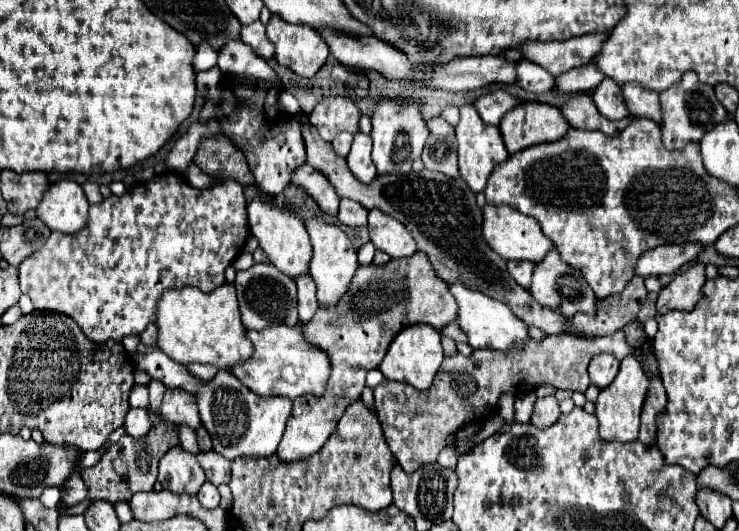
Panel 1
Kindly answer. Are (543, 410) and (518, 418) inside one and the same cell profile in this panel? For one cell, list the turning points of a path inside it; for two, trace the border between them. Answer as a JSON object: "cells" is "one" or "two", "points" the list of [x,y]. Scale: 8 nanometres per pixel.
{"cells":"two","points":[[530,423],[530,419],[533,413],[533,406],[535,405],[536,399],[538,397]]}

